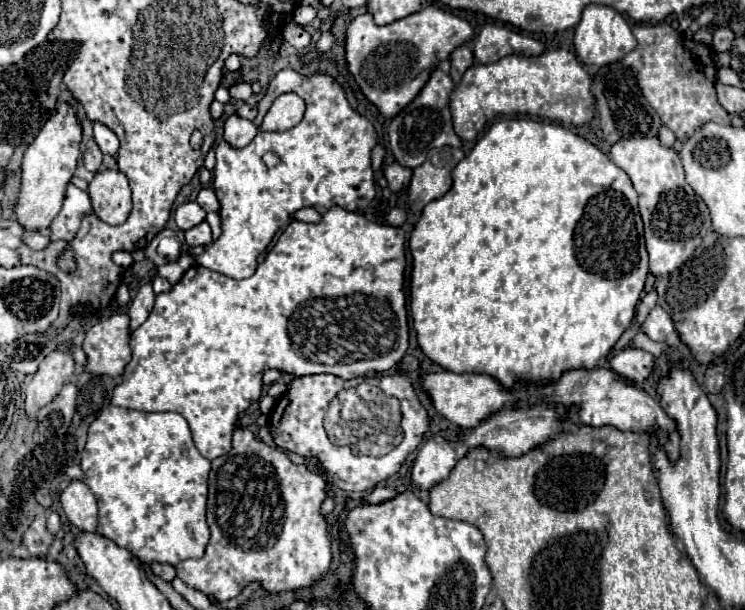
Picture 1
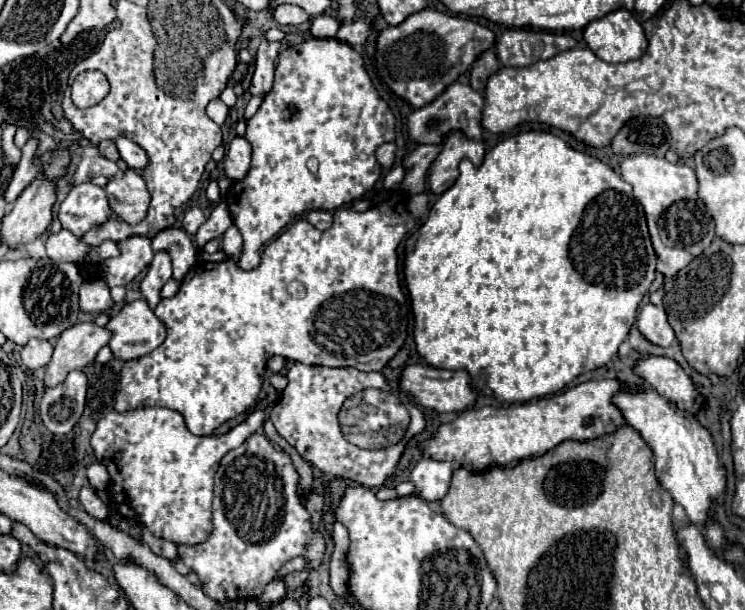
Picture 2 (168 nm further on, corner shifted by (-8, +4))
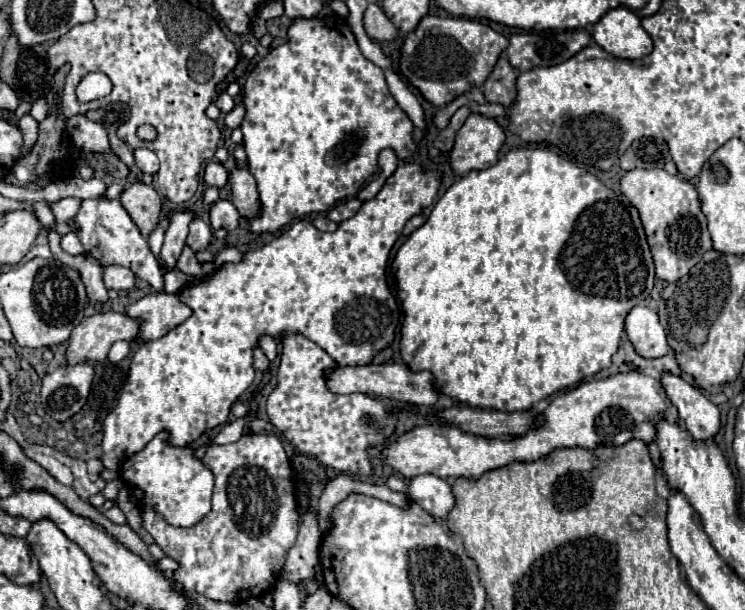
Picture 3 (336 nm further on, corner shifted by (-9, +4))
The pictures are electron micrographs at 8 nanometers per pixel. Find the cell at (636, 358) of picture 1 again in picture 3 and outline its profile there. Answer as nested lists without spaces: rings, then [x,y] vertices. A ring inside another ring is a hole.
[[[662,374],[662,384],[670,402],[678,408],[680,420],[694,440],[714,440],[720,432],[718,408],[696,388],[684,382],[680,376]]]

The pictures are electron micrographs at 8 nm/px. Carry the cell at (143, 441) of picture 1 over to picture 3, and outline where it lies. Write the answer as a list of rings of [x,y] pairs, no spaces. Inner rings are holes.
[[[160,432],[152,442],[146,444],[142,452],[124,460],[118,474],[128,486],[144,490],[144,502],[152,504],[156,512],[160,512],[172,526],[194,526],[204,518],[204,514],[210,512],[210,496],[214,488],[212,472],[194,458],[194,452],[190,448],[170,446],[166,432]]]

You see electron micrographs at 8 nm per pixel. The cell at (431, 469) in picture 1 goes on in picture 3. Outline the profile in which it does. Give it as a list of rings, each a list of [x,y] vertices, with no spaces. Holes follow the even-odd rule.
[[[432,474],[416,476],[408,484],[408,498],[438,520],[446,520],[448,512],[454,508],[454,494],[448,482]]]

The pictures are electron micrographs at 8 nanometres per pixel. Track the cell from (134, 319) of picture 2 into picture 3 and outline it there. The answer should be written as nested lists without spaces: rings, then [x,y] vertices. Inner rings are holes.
[[[154,292],[144,296],[142,300],[130,304],[126,314],[132,318],[142,318],[142,326],[138,332],[138,340],[158,340],[168,334],[172,328],[182,324],[192,316],[192,308],[188,308],[176,294]]]

